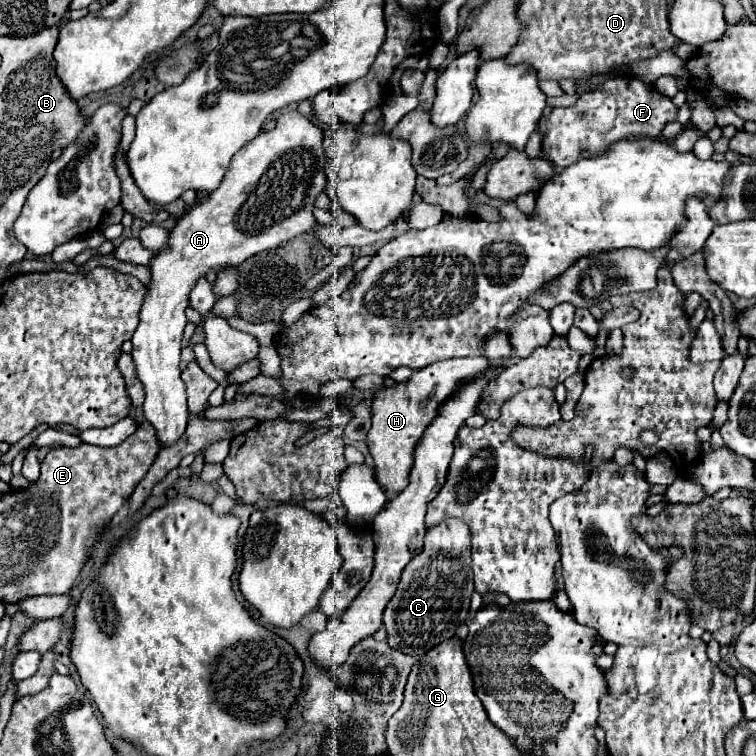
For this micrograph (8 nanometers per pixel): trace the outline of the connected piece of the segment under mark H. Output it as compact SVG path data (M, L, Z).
M461 357L433 363L411 375L409 383L397 383L381 389L373 399L373 425L367 433L367 447L375 463L375 481L389 493L401 493L409 483L409 469L413 465L413 449L427 425L435 419L437 407L463 383L467 377L477 377L487 369L483 357Z

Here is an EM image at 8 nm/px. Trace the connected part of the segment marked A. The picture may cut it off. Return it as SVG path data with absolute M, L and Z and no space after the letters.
M287 111L277 119L275 129L261 133L235 153L219 189L209 193L205 203L193 205L177 221L169 237L169 249L153 257L151 289L147 289L139 313L141 321L131 339L131 357L137 367L137 377L145 387L143 415L155 427L161 443L175 443L183 435L189 419L179 355L181 335L187 323L187 299L195 281L209 269L237 267L261 251L275 249L297 235L309 233L317 225L313 209L315 199L323 191L327 191L323 131L299 111Z

